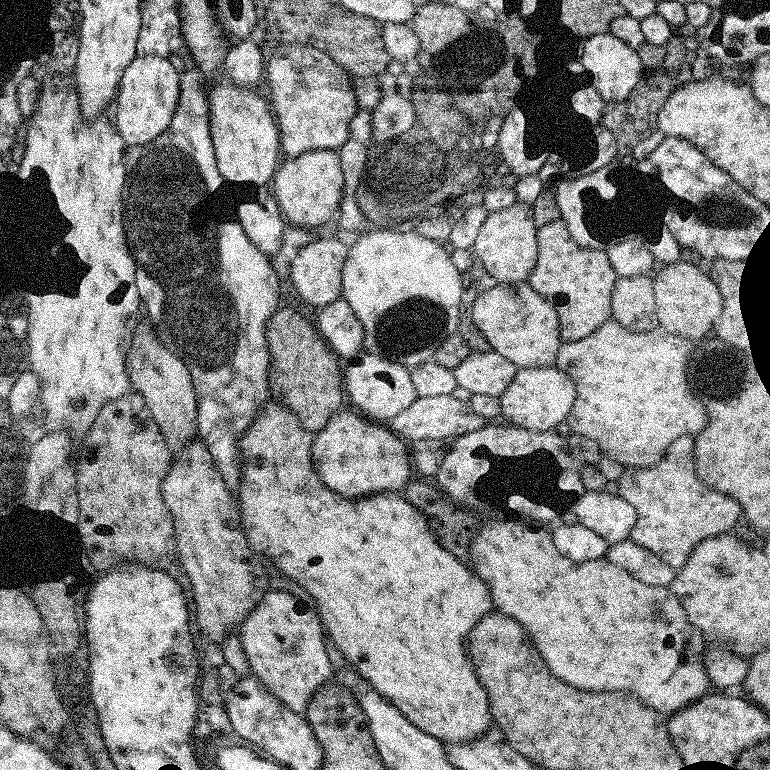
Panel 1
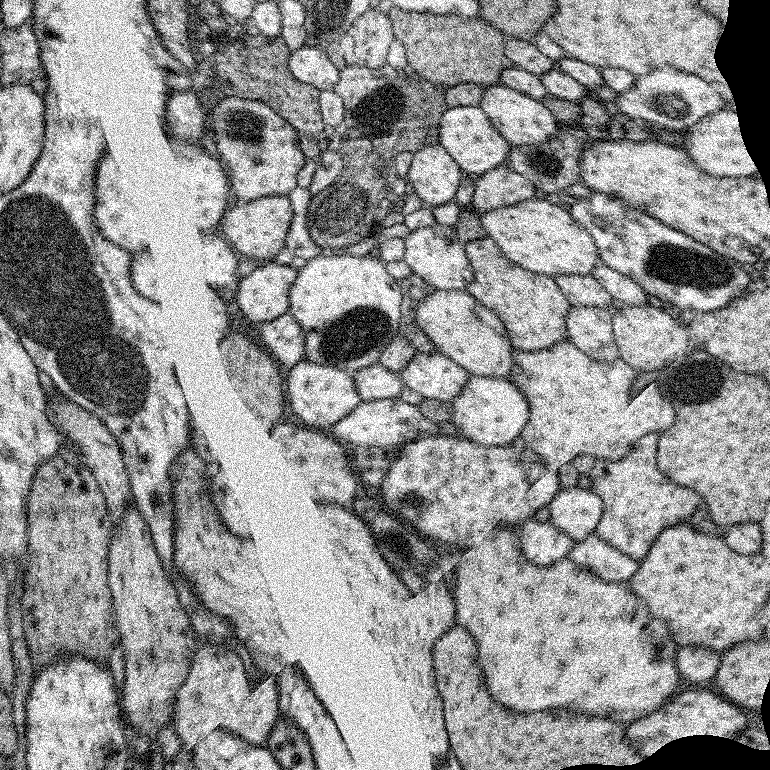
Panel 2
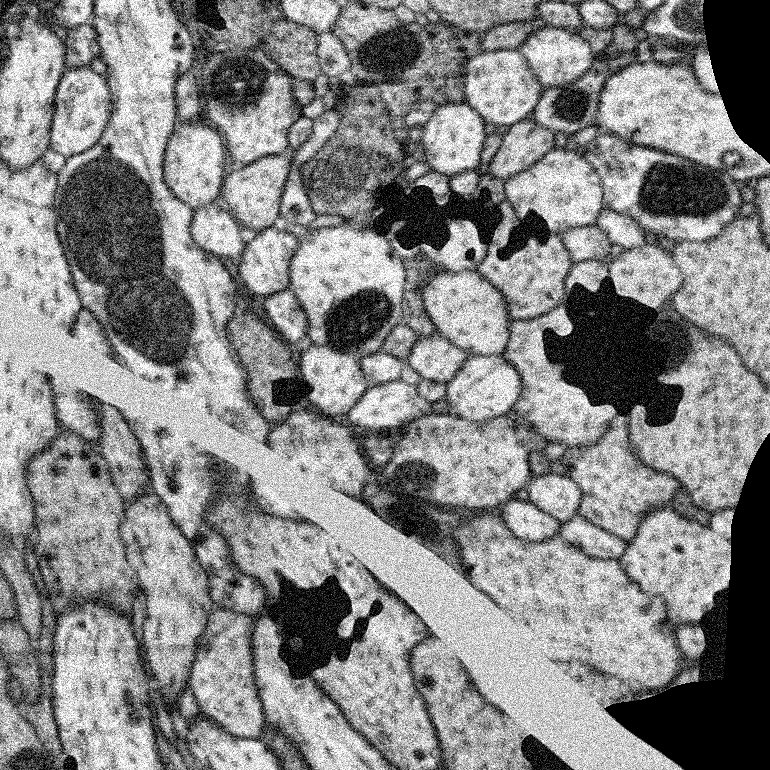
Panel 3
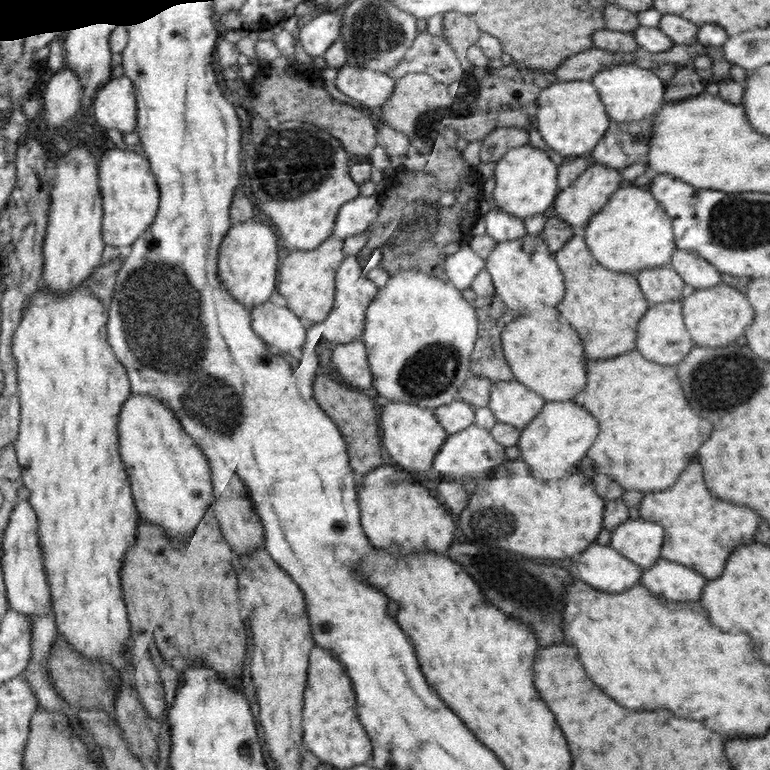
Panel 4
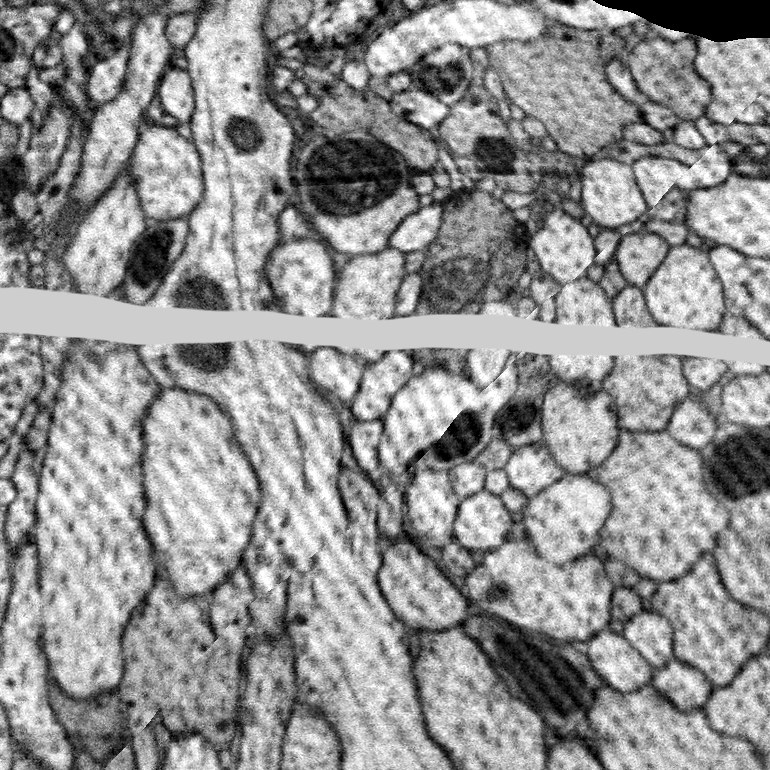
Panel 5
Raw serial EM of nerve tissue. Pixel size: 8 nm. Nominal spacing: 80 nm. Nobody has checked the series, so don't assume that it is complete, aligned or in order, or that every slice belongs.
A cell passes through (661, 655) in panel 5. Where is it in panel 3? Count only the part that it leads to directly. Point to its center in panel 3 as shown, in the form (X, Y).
(557, 495)

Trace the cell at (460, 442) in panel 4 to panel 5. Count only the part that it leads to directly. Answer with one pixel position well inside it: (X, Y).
(481, 523)

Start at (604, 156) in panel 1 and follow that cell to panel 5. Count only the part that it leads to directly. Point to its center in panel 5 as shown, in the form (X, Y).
(639, 254)

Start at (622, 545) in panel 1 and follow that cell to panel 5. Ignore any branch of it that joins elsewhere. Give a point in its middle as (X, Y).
(686, 688)

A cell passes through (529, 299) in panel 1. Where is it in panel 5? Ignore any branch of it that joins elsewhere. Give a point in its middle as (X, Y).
(581, 432)

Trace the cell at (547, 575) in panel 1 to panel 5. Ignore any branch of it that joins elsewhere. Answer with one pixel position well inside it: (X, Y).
(670, 764)

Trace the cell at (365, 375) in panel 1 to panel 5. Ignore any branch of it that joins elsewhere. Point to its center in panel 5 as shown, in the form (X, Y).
(432, 506)

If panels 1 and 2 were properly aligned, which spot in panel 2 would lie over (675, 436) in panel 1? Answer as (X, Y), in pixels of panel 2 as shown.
(647, 431)

